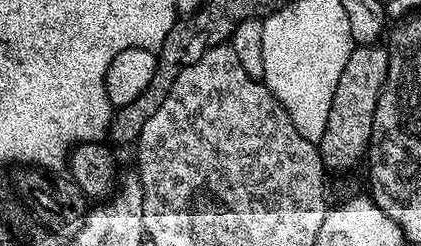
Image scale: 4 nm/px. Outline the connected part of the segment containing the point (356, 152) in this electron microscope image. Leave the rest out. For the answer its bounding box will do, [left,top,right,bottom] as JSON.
[317,43,389,172]

